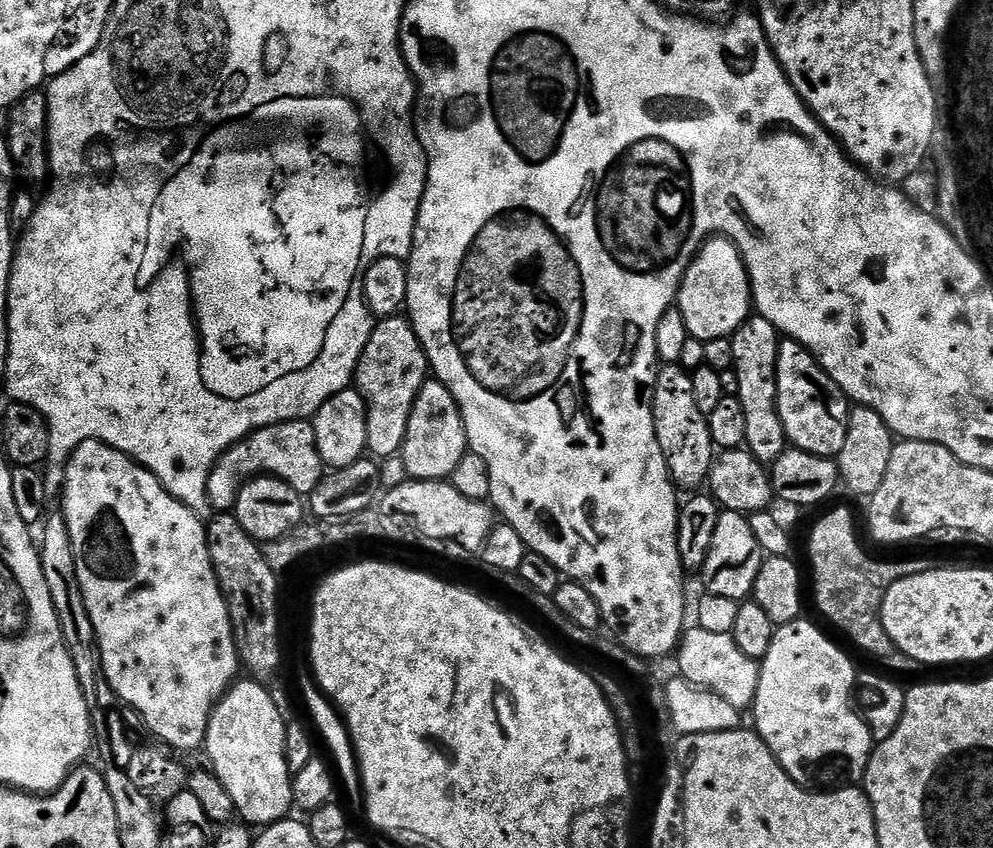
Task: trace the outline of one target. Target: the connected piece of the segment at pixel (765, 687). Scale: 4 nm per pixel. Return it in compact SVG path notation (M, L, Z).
M801 618L777 627L774 638L770 642L770 650L764 655L763 660L759 661L759 665L760 681L758 682L755 701L750 709L751 715L756 715L754 731L756 735L764 739L764 745L774 754L774 758L780 763L782 770L786 770L786 774L793 782L809 790L835 790L859 785L864 779L868 763L872 761L874 741L868 729L868 723L859 711L856 713L856 708L852 705L852 687L856 684L856 668L852 665L851 658L822 629L815 628L807 618Z

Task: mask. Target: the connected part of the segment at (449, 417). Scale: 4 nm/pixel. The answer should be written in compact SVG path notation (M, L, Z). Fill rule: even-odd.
M425 380L410 410L402 449L409 477L413 480L448 480L467 451L469 446L466 430L458 402L454 402L454 394L450 394L441 380Z

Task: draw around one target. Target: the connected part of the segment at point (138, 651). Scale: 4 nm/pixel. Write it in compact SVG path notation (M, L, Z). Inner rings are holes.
M87 440L72 451L72 457L64 469L64 505L62 511L66 518L66 526L70 534L70 542L74 546L74 562L77 563L78 582L81 584L82 597L85 599L86 611L94 626L97 636L98 650L101 652L102 670L106 670L106 678L117 698L133 708L144 720L144 728L155 736L159 743L169 749L177 748L180 752L192 752L203 749L204 739L208 733L208 723L220 699L228 693L228 689L237 683L242 672L242 657L236 648L236 639L232 633L232 619L228 613L228 601L220 588L218 578L214 574L214 566L210 562L208 549L208 529L205 521L182 502L178 502L160 485L160 480L153 472L148 472L142 465L131 460L109 444L100 440Z

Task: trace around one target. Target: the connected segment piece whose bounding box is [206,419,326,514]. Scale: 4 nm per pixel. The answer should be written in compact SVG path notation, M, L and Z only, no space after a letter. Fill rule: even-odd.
M311 419L271 424L251 432L245 440L239 440L220 455L206 482L208 506L216 514L231 513L244 483L256 476L276 476L308 498L325 475L326 465L318 454L318 442L314 438Z

